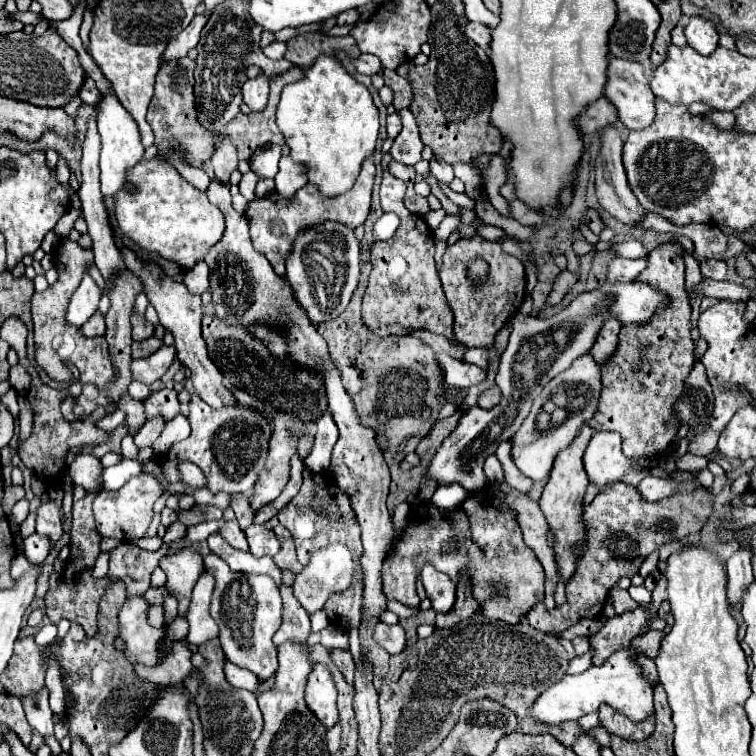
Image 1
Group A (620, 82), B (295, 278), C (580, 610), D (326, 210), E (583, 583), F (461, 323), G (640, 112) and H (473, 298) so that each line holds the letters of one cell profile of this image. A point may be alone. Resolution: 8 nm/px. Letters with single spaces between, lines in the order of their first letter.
A G
B
C E
D
F H

